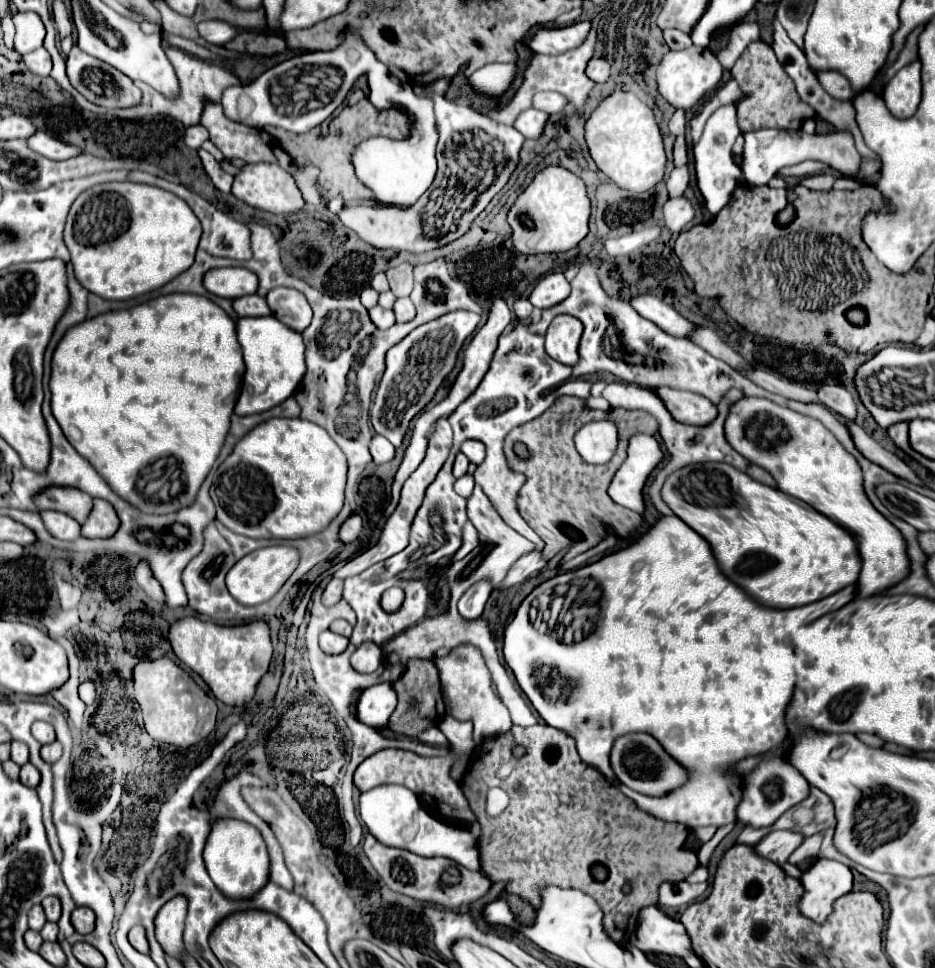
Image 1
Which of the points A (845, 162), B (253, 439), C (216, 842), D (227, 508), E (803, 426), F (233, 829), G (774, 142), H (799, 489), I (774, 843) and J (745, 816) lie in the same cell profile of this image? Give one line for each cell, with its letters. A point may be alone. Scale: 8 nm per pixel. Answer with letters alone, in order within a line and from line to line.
A G
B D
C F
E H
I
J

